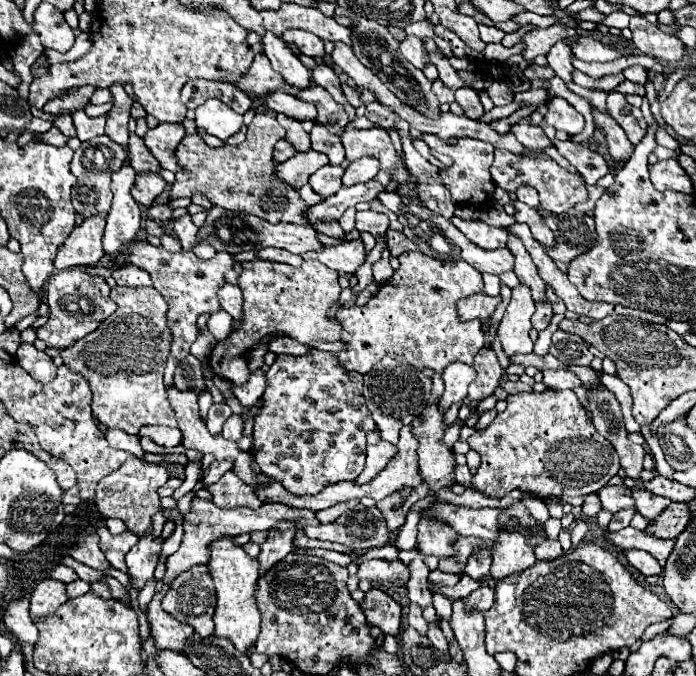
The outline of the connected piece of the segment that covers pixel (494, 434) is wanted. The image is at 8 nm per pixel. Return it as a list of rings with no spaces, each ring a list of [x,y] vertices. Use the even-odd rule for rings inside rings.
[[[573,390],[511,394],[507,410],[467,442],[481,456],[473,488],[493,498],[503,498],[515,488],[539,498],[587,496],[607,486],[619,472],[617,452],[597,434]]]

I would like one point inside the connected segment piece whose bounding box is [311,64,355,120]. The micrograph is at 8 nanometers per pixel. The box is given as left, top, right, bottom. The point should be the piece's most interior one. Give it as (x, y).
(323, 75)

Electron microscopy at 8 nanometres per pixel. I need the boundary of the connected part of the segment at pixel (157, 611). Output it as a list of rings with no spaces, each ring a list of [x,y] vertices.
[[[163,584],[163,588],[155,592],[153,600],[147,604],[147,618],[151,624],[151,636],[155,640],[155,646],[159,650],[179,652],[185,646],[185,640],[189,638],[189,634],[193,634],[193,628],[181,624],[161,608],[161,598],[165,596],[167,590],[169,590],[169,584]]]

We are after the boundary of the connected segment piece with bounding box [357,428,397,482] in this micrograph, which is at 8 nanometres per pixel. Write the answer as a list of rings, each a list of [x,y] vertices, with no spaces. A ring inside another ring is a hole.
[[[377,428],[369,432],[367,434],[367,464],[365,464],[365,470],[359,474],[357,482],[369,482],[369,478],[375,478],[377,472],[381,472],[387,466],[387,462],[395,456],[395,452],[397,452],[397,446],[385,442],[379,436]]]

